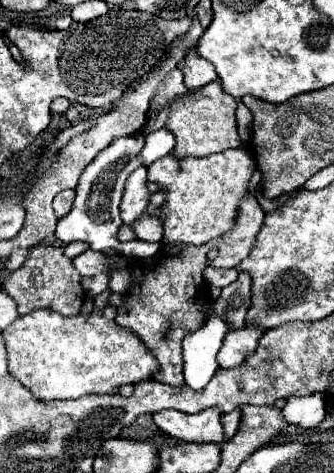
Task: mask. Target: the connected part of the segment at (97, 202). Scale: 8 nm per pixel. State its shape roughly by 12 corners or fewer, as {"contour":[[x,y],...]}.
{"contour":[[143,134],[117,138],[89,164],[59,218],[63,244],[145,258],[151,242],[119,242],[119,202],[141,166]]}

